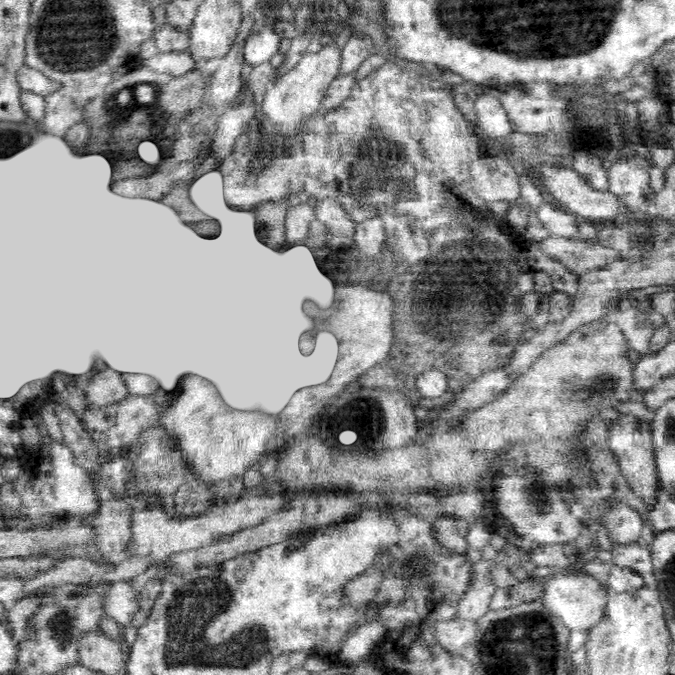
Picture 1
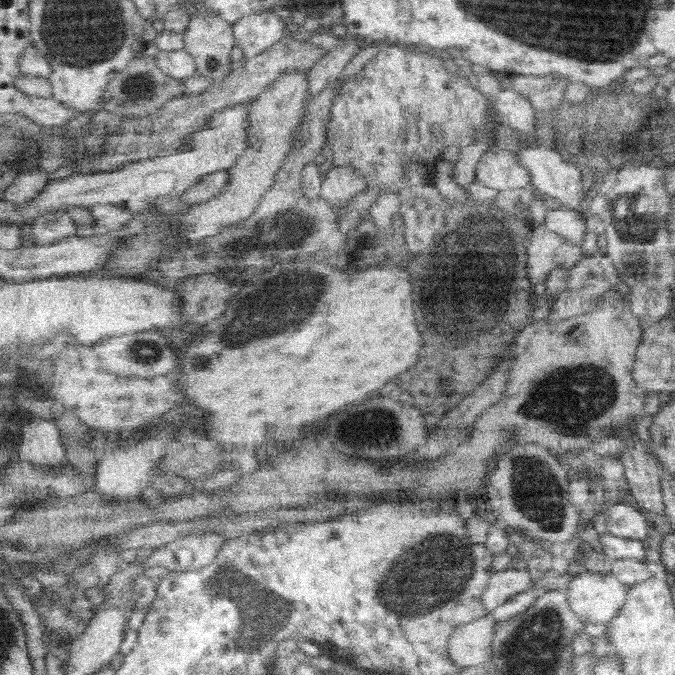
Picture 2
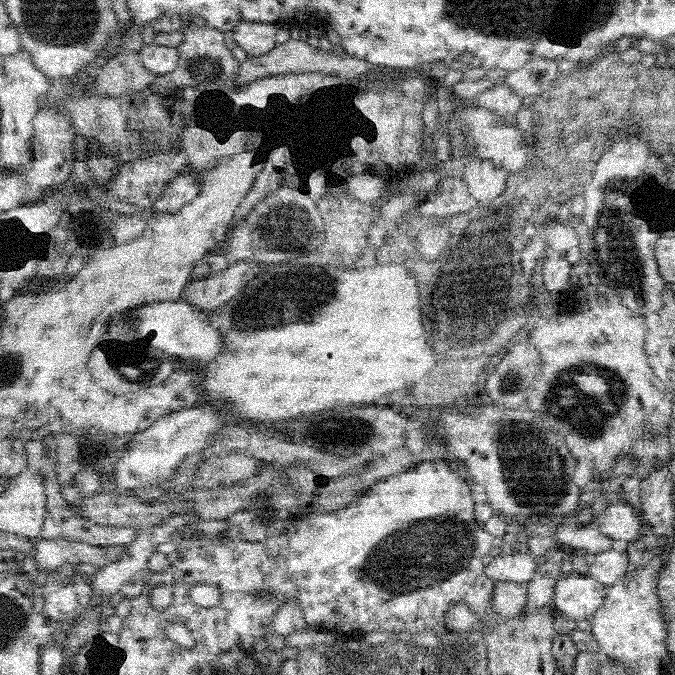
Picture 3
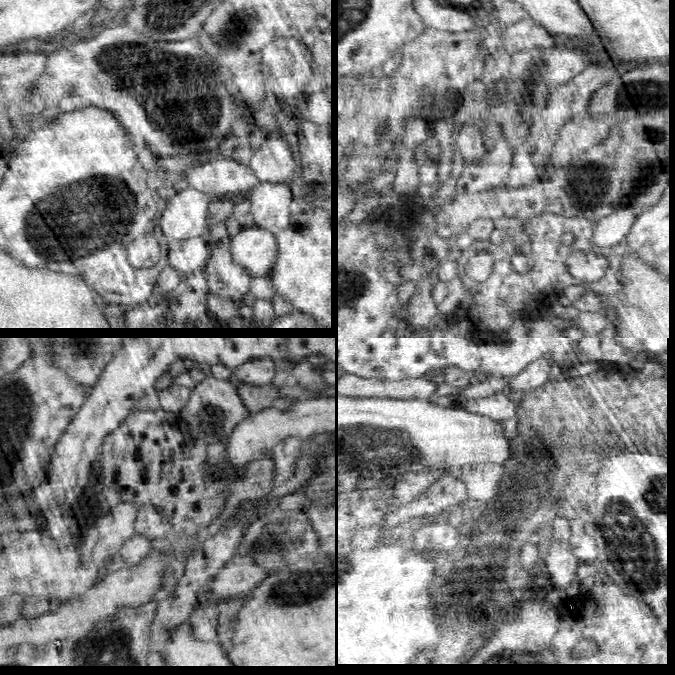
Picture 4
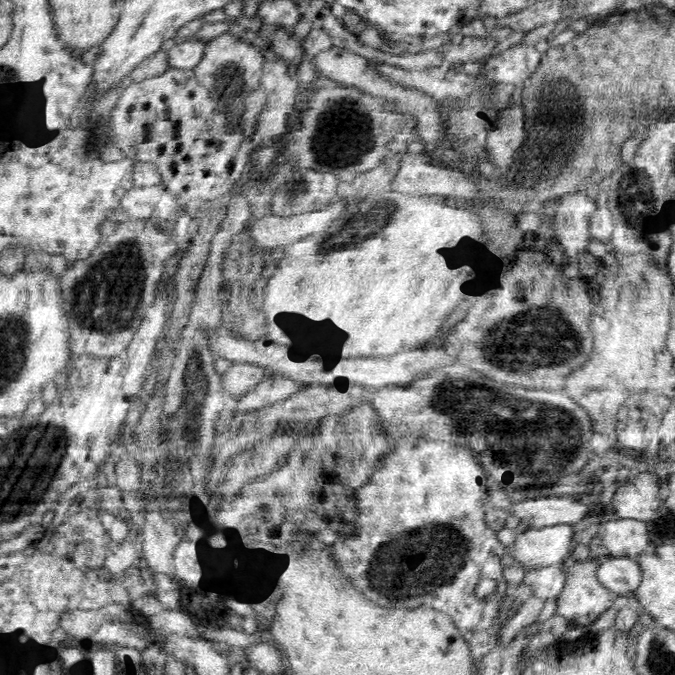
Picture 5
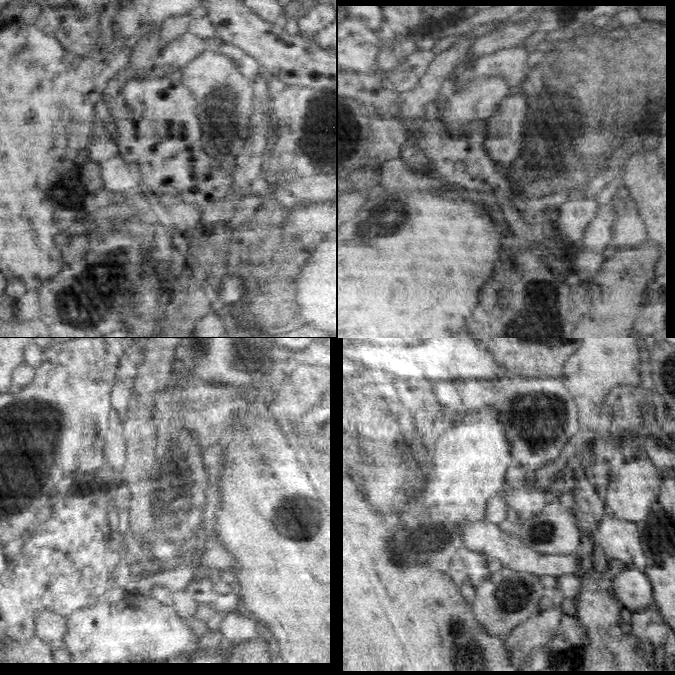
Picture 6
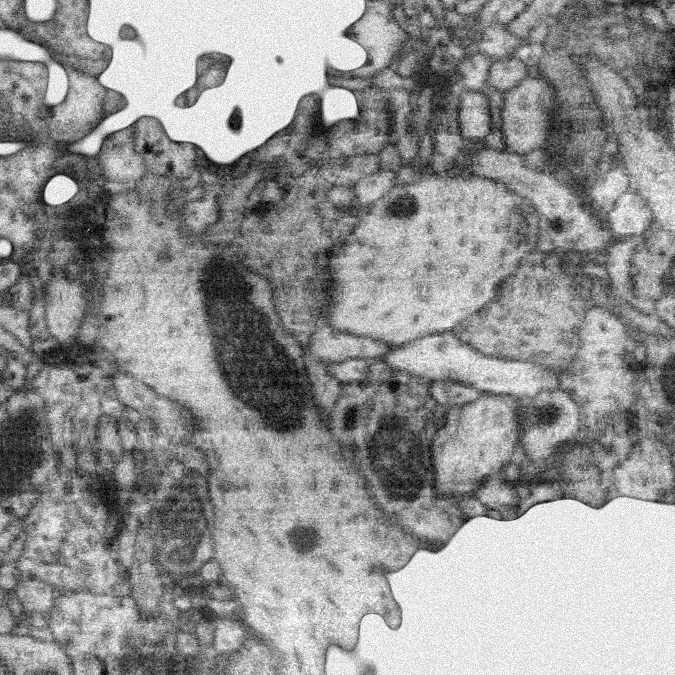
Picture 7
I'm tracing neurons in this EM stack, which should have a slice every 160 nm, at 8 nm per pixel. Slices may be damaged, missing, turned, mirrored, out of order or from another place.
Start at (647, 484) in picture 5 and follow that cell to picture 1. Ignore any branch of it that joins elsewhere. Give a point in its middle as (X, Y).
(624, 524)

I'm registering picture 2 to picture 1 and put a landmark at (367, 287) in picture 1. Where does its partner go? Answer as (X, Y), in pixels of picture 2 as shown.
(377, 288)

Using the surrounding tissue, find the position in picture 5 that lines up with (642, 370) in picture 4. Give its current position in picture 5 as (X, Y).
(669, 26)

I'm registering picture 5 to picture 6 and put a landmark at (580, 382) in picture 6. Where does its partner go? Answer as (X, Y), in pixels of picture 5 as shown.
(598, 393)

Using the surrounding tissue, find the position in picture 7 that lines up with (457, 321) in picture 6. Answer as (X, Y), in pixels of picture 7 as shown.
(459, 318)

